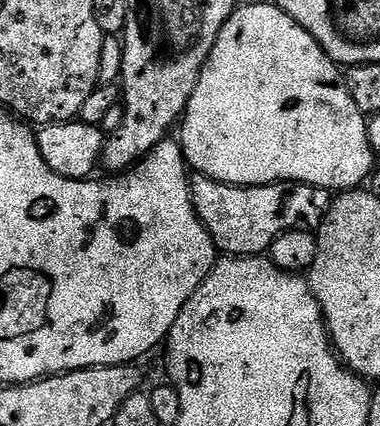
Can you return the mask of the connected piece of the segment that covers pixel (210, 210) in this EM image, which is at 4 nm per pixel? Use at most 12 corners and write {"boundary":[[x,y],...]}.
{"boundary":[[189,179],[218,251],[261,256],[284,230],[316,231],[330,191],[302,182]]}

